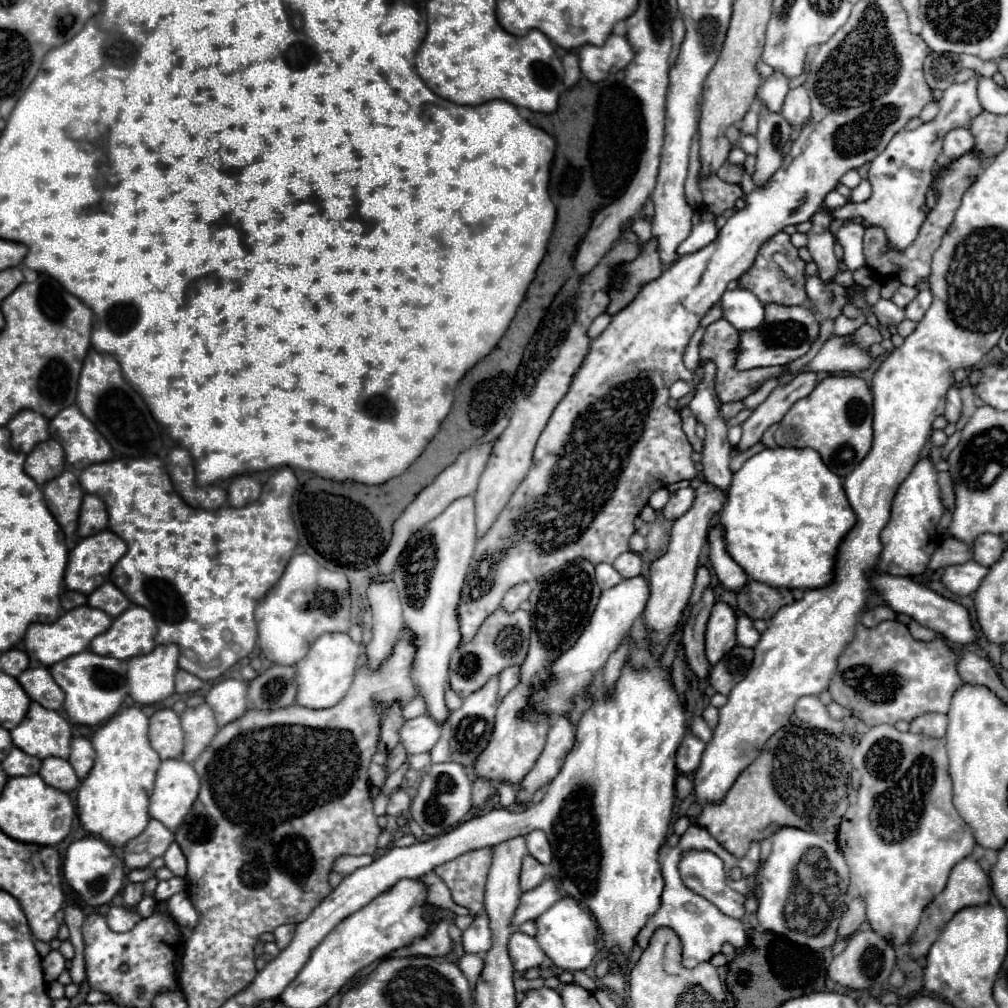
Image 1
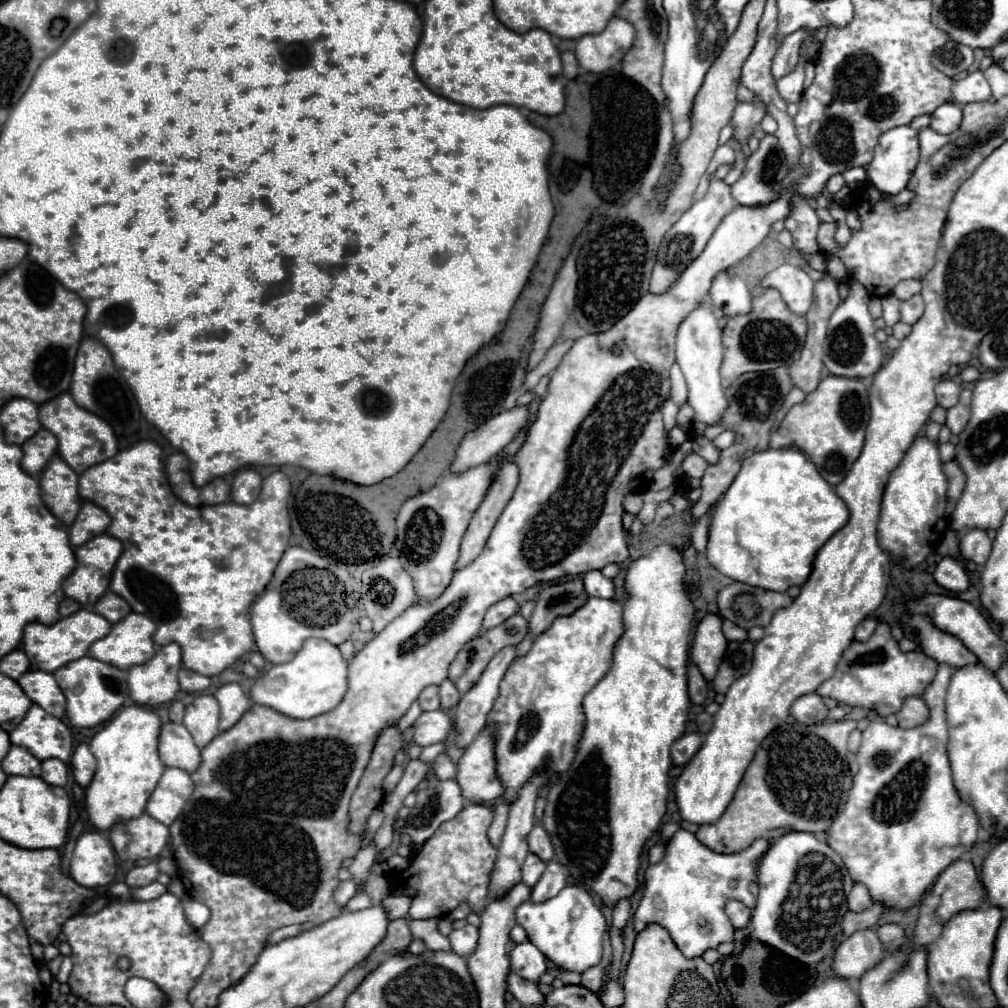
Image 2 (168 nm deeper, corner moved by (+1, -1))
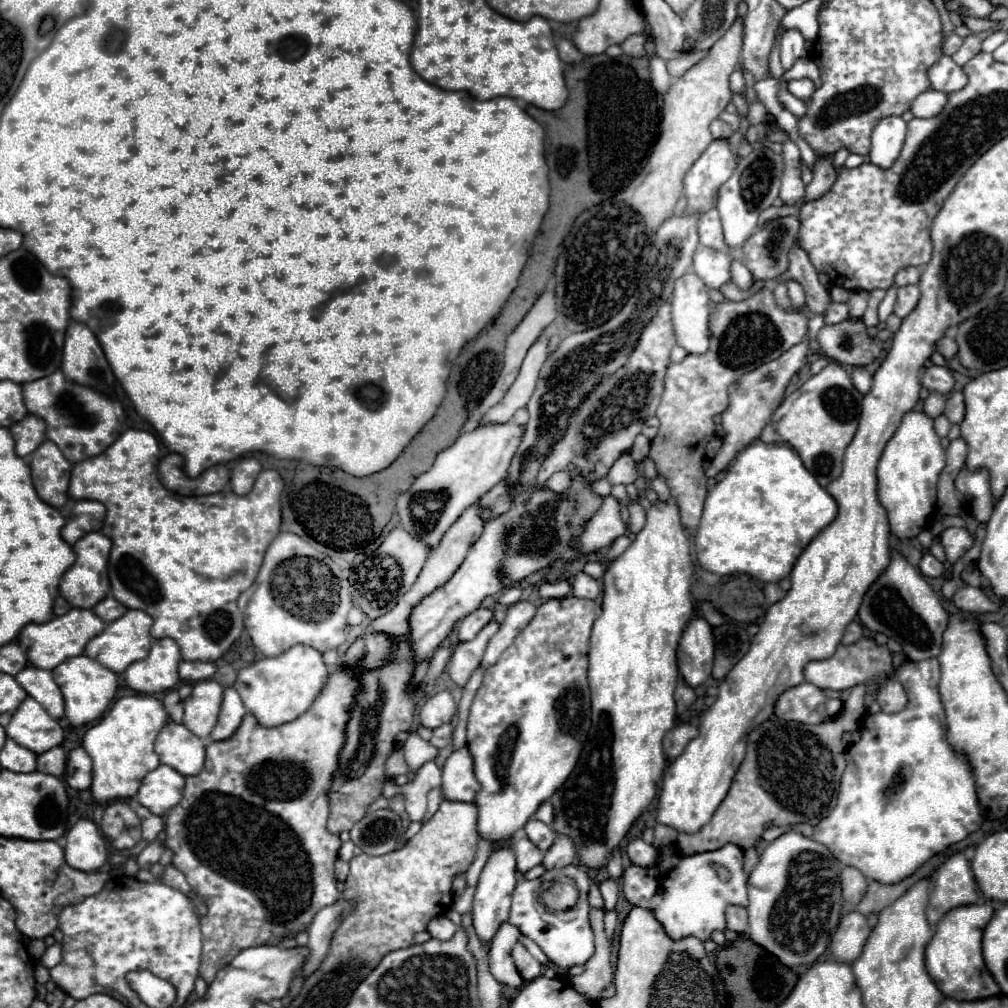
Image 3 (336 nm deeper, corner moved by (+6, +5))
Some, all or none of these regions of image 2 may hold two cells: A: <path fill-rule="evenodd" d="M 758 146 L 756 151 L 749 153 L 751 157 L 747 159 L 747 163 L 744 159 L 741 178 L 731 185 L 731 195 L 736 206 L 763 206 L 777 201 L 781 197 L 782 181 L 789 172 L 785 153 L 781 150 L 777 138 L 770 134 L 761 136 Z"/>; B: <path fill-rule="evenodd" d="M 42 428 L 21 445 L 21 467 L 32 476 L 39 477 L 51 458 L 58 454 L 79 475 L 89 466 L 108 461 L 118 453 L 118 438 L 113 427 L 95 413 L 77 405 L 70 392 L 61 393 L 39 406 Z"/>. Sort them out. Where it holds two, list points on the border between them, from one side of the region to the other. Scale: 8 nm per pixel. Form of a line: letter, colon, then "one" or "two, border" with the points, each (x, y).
A: one
B: two, border (42, 428), (46, 428), (56, 439), (56, 451), (58, 453)

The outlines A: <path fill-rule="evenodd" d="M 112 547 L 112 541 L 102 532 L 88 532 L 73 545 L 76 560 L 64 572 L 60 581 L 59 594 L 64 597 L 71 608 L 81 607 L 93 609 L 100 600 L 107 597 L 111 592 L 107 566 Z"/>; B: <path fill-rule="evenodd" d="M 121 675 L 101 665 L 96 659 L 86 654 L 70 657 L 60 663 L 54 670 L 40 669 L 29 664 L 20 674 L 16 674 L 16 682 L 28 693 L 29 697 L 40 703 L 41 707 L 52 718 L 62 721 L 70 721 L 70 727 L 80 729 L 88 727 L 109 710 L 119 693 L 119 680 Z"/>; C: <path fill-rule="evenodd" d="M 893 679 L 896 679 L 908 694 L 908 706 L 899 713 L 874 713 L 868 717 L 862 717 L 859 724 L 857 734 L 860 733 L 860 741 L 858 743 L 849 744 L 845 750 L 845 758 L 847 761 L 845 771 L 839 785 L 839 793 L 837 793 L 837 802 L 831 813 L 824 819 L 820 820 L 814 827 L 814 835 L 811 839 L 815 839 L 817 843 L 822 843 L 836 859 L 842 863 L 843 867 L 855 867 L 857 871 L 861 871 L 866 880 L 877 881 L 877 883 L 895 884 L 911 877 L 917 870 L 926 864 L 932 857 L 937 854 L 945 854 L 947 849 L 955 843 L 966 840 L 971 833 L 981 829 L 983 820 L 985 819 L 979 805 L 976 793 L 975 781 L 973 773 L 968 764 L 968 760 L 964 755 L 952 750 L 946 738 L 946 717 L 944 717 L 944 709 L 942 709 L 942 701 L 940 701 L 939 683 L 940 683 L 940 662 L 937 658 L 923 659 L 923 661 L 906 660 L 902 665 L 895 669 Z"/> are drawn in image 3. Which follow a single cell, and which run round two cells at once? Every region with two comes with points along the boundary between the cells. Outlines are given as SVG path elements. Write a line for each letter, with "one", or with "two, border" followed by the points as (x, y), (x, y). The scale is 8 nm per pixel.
A: one
B: two, border (52, 670), (52, 678), (63, 698), (64, 718)
C: one

